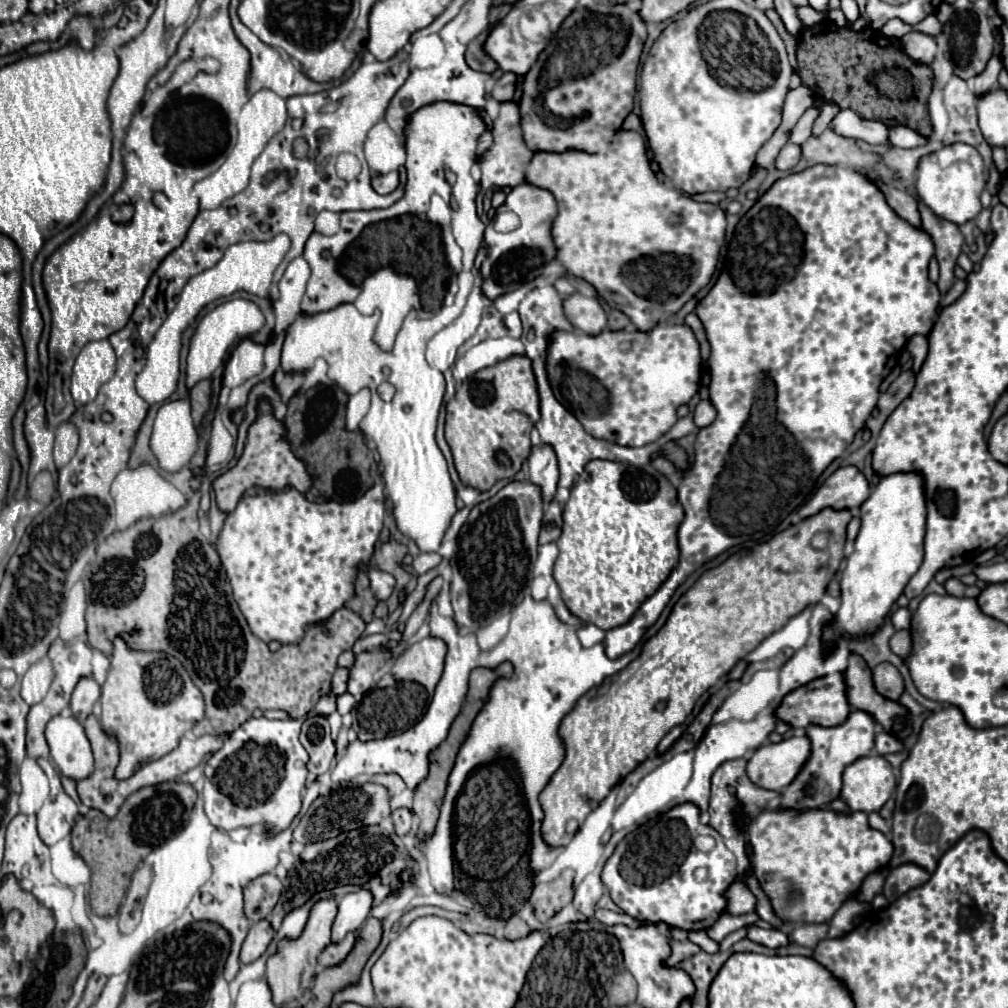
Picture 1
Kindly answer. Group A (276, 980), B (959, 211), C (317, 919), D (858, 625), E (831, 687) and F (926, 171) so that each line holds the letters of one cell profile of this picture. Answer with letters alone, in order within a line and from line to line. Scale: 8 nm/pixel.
A C
B F
D
E

